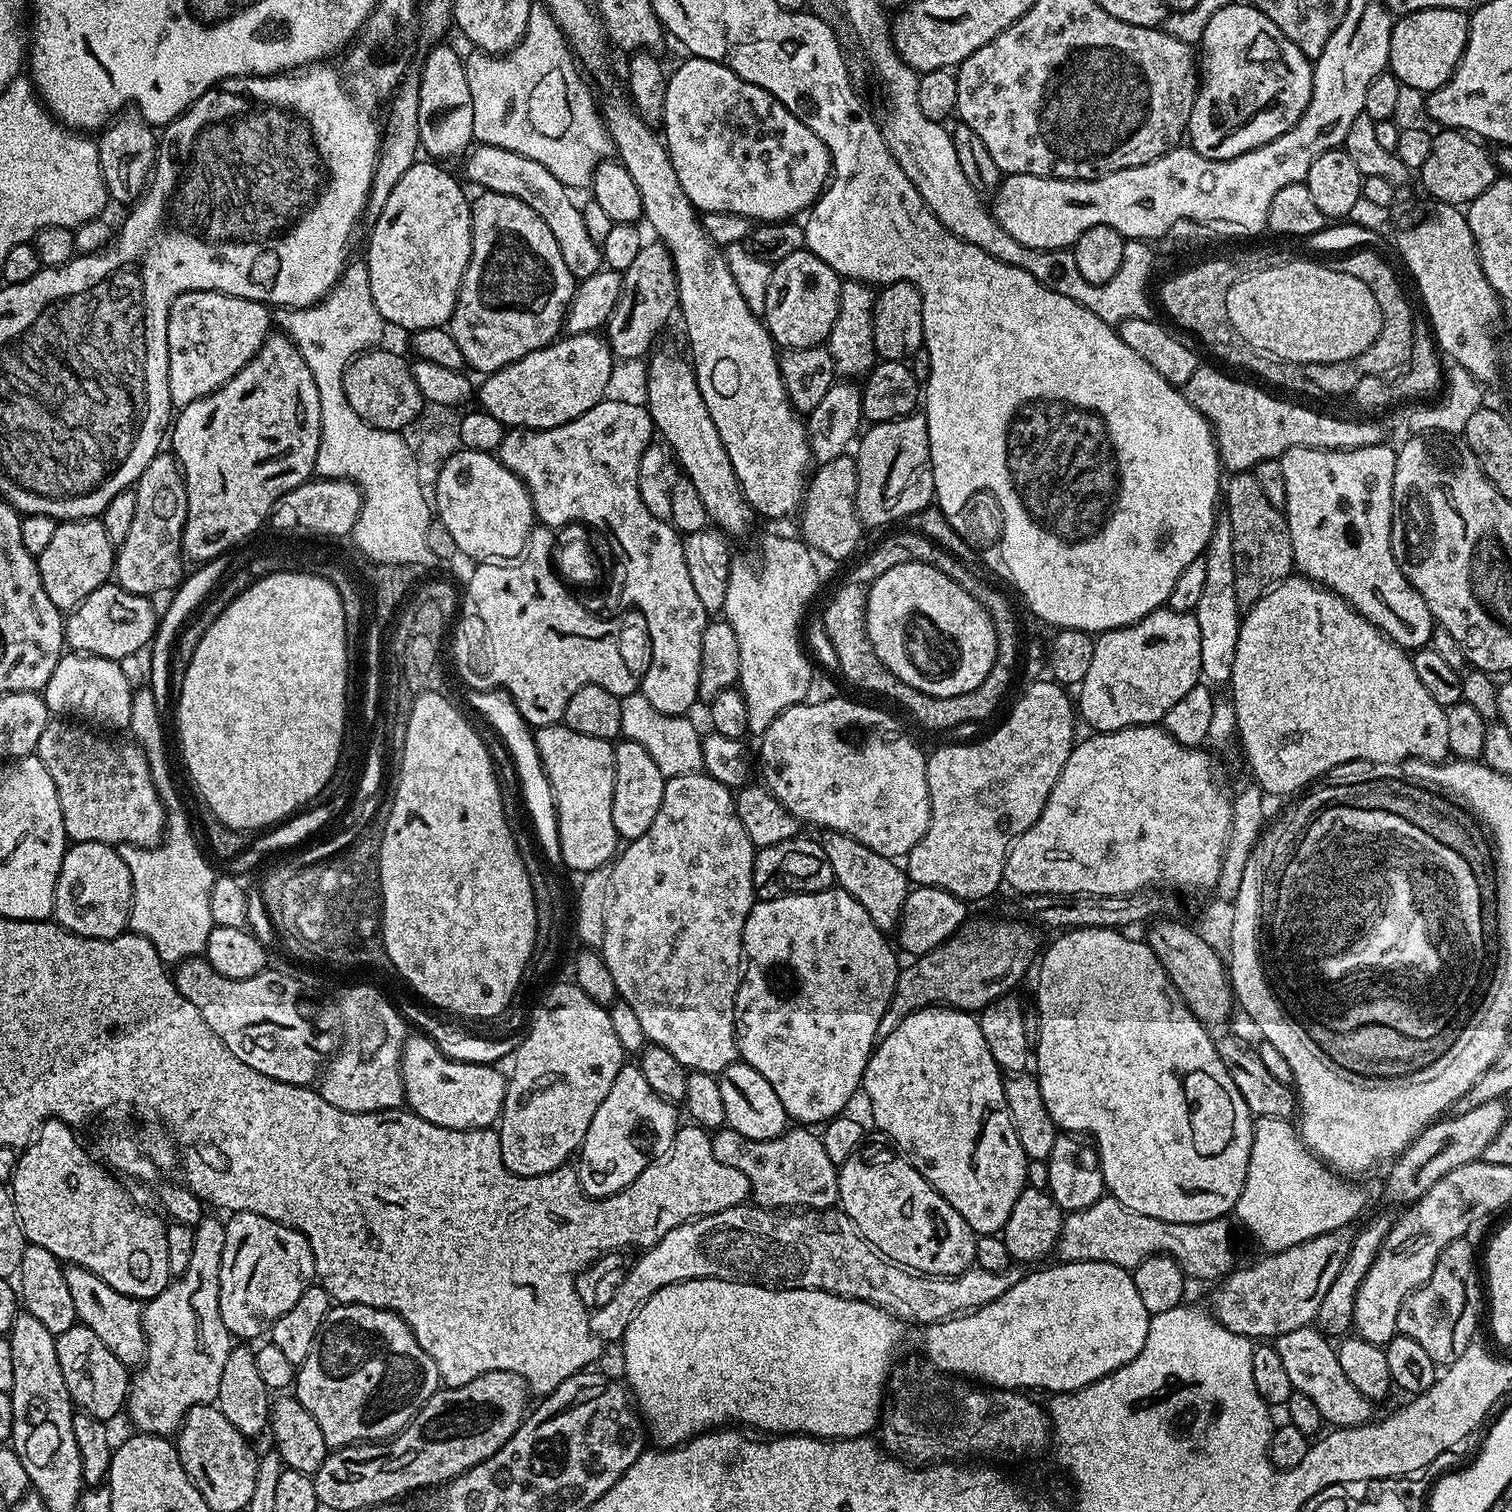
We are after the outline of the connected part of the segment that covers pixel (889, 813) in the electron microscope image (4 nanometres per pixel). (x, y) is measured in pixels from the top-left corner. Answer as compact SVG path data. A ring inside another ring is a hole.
M844 696L814 700L782 710L782 714L778 714L778 718L774 718L759 737L758 772L764 775L763 787L805 825L817 824L820 830L841 832L883 856L907 857L908 851L926 834L932 813L926 778L926 752L902 729L896 728L891 714L880 708L847 700ZM847 732L864 732L864 741L855 744L847 740L844 737Z

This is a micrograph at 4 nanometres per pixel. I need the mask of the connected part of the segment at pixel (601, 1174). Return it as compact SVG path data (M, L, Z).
M625 1063L618 1070L618 1078L614 1078L614 1086L610 1086L610 1094L594 1110L594 1122L590 1122L590 1130L580 1146L578 1171L584 1195L612 1196L630 1186L646 1166L668 1155L678 1127L676 1108L673 1101L654 1094L639 1066Z

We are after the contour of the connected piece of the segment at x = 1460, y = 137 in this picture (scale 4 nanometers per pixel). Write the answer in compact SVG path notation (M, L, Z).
M1440 130L1433 135L1430 154L1418 169L1420 184L1433 196L1433 201L1467 206L1497 180L1498 169L1493 153L1483 147L1487 148L1479 139L1459 130Z

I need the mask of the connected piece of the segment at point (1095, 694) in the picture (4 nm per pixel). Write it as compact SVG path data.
M1167 606L1156 608L1130 626L1099 633L1095 642L1090 670L1078 686L1078 716L1096 732L1117 732L1141 724L1159 725L1170 706L1178 698L1186 698L1193 686L1201 683L1202 634L1198 634L1198 622L1191 612L1175 612Z

